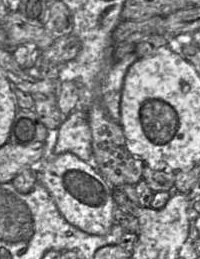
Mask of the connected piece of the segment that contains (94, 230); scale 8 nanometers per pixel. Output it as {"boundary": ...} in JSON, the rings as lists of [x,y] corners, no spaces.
{"boundary":[[[71,152],[47,156],[37,167],[37,181],[45,186],[67,222],[88,234],[103,236],[115,224],[113,187],[93,162],[85,162]]]}

